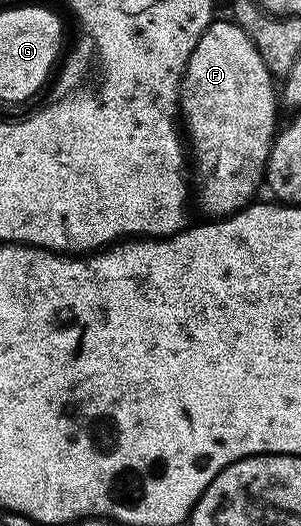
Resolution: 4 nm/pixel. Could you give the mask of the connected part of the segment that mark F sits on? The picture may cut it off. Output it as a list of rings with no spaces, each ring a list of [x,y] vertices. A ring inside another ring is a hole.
[[[211,20],[208,28],[202,33],[200,43],[196,43],[196,47],[186,64],[186,74],[182,77],[180,90],[180,121],[181,124],[182,121],[186,124],[186,133],[190,136],[191,147],[194,148],[194,157],[198,160],[194,165],[194,185],[198,188],[198,205],[204,212],[210,213],[206,215],[214,219],[221,219],[230,216],[231,213],[237,213],[238,210],[245,209],[247,205],[255,200],[254,192],[257,191],[258,185],[260,189],[266,176],[266,164],[274,147],[276,130],[279,128],[278,109],[280,110],[280,97],[276,89],[274,93],[275,78],[268,71],[260,51],[254,45],[254,40],[233,20],[218,20]]]

